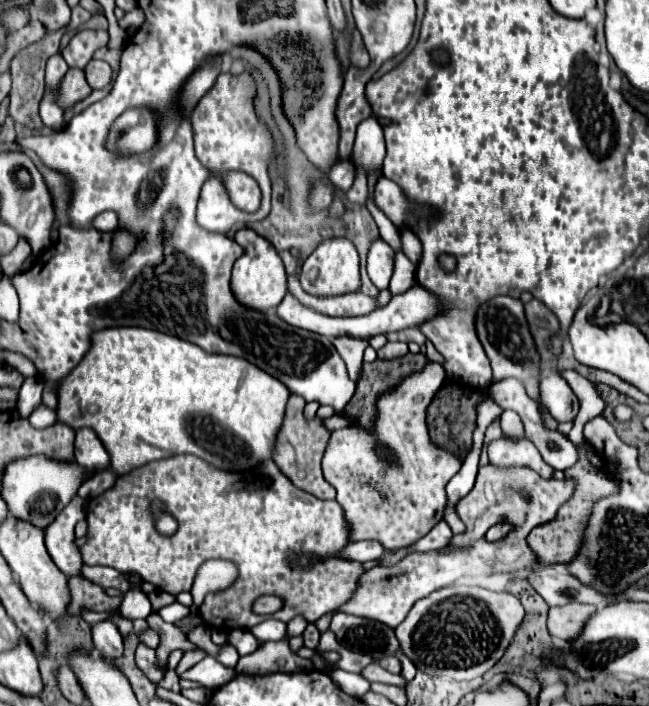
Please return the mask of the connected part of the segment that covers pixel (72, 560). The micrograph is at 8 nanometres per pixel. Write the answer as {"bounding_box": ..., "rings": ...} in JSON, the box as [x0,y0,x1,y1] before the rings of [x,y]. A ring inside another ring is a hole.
{"bounding_box":[44,496,86,578],"rings":[[[78,496],[72,498],[72,504],[60,512],[58,520],[52,522],[46,532],[44,532],[44,540],[46,540],[46,550],[52,558],[52,562],[60,568],[60,572],[66,578],[74,578],[74,576],[82,576],[82,556],[80,550],[76,546],[76,538],[74,538],[74,526],[78,520],[82,520],[86,516],[84,512],[84,500],[80,500]]]}

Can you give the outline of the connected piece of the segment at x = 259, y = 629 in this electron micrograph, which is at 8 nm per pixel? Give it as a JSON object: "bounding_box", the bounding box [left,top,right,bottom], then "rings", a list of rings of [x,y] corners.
{"bounding_box":[250,620,286,642],"rings":[[[264,620],[258,626],[250,628],[250,632],[260,640],[260,642],[268,642],[268,640],[280,640],[286,636],[286,624],[280,620]]]}

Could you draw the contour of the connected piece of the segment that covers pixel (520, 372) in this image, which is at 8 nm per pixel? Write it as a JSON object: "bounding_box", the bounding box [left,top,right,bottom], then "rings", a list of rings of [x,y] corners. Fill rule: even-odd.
{"bounding_box":[476,296,558,430],"rings":[[[498,296],[498,298],[490,300],[490,310],[488,310],[488,302],[482,304],[480,310],[478,310],[478,316],[476,316],[476,332],[478,332],[478,338],[480,338],[484,350],[490,358],[494,380],[518,378],[526,386],[528,396],[538,404],[544,426],[548,430],[558,430],[558,422],[540,404],[540,390],[538,390],[538,384],[540,384],[540,354],[536,350],[534,338],[530,334],[522,302],[514,300],[510,296]]]}

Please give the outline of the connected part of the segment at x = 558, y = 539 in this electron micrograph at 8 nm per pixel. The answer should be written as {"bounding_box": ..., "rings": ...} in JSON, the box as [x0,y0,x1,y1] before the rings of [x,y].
{"bounding_box":[526,444,618,566],"rings":[[[582,444],[582,446],[576,446],[576,450],[578,450],[578,460],[576,460],[576,464],[574,464],[572,468],[564,470],[564,476],[566,476],[568,480],[576,480],[576,482],[574,482],[574,484],[576,484],[576,490],[574,490],[572,498],[566,500],[566,502],[560,506],[560,510],[558,510],[558,514],[556,514],[554,520],[544,522],[544,524],[532,528],[532,532],[528,534],[528,540],[526,540],[528,546],[530,546],[530,550],[532,550],[534,556],[536,556],[538,564],[542,564],[542,566],[568,564],[568,562],[572,562],[572,560],[578,556],[580,548],[582,548],[584,530],[586,530],[584,526],[588,526],[588,518],[590,518],[592,506],[594,506],[600,498],[612,496],[612,494],[618,492],[618,486],[614,484],[612,476],[608,476],[606,472],[602,472],[600,468],[596,468],[596,466],[590,464],[590,454],[594,452],[592,446],[590,446],[590,444]]]}

